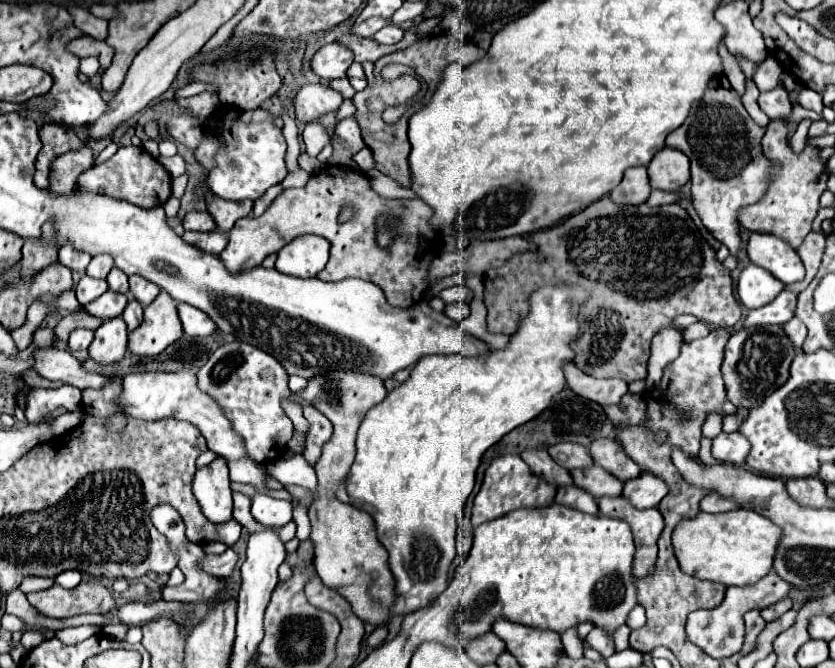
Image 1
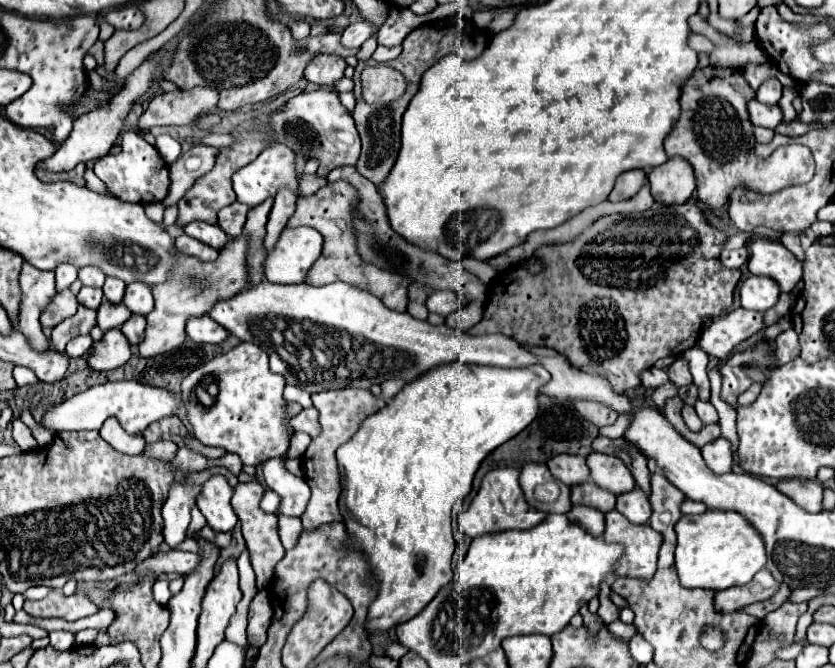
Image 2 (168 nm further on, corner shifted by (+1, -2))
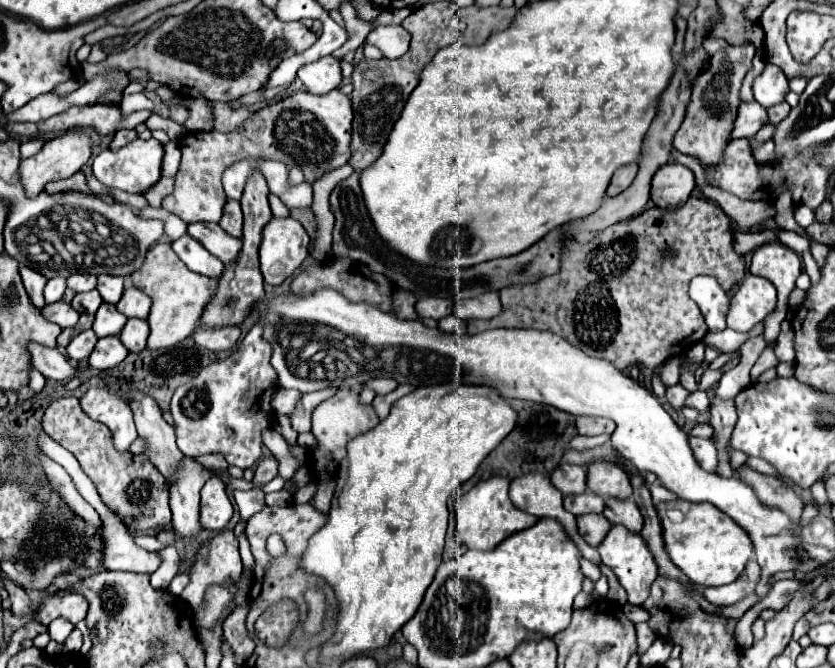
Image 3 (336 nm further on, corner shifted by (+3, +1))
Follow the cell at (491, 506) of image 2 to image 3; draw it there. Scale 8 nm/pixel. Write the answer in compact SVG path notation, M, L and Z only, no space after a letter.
M491 477L487 481L477 483L469 493L463 495L463 499L457 501L457 543L465 545L467 549L479 549L479 551L491 551L495 549L503 539L509 535L523 531L537 523L537 517L531 517L529 513L523 513L513 507L509 501L509 479L505 477Z

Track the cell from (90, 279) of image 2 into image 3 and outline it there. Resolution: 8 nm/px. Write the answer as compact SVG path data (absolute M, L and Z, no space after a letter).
M73 273L67 279L67 289L75 291L75 293L83 293L83 291L91 291L97 285L97 277L95 275L81 275L81 273Z

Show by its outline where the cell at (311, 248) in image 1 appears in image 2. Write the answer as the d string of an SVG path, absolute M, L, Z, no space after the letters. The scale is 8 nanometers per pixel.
M285 228L265 260L265 278L275 284L301 284L321 256L323 238L313 228Z

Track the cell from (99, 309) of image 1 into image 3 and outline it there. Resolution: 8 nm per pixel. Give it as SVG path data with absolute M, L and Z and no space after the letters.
M103 303L95 315L93 331L97 337L109 337L109 335L119 335L121 329L125 327L127 317L123 313L117 313L115 305Z

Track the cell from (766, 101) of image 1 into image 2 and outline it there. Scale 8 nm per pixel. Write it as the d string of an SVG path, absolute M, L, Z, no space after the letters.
M751 100L747 104L749 108L749 118L753 122L753 126L765 126L765 128L777 128L781 122L783 122L783 112L779 108L779 104L775 106L769 106L769 104L763 104L759 100Z

